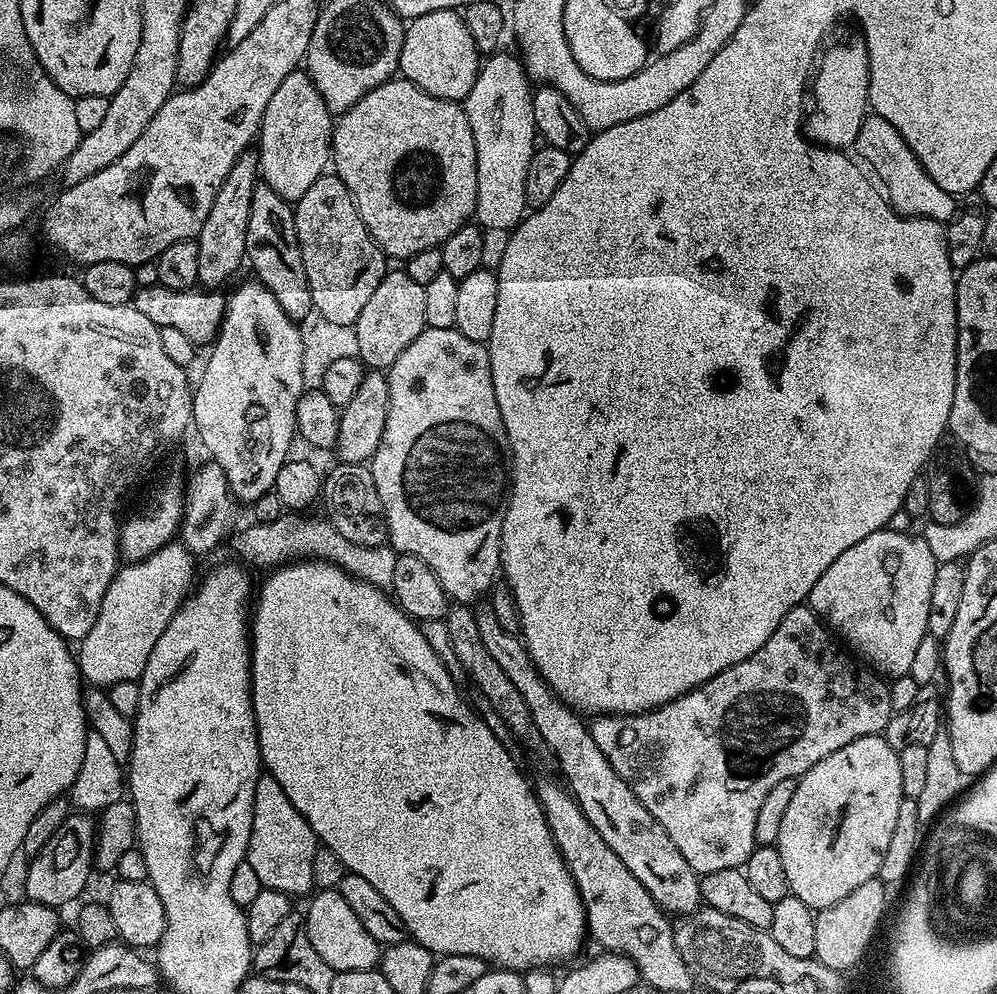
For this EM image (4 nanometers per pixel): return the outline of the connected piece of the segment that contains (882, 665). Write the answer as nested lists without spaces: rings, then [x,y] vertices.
[[[881,530],[870,534],[870,538],[862,538],[862,542],[850,546],[850,550],[843,552],[839,558],[834,558],[834,562],[830,562],[830,570],[826,570],[826,574],[822,574],[822,578],[818,578],[818,582],[814,582],[814,590],[810,590],[806,604],[845,645],[847,645],[846,643],[849,644],[847,647],[851,649],[857,657],[859,657],[858,655],[861,656],[861,658],[859,657],[861,661],[869,660],[869,662],[873,664],[869,665],[871,665],[877,673],[883,674],[888,678],[906,676],[910,670],[910,661],[914,659],[914,653],[918,650],[918,642],[922,642],[922,638],[928,635],[926,614],[930,610],[930,590],[934,590],[936,566],[937,562],[934,555],[931,554],[929,546],[920,534],[898,534],[897,532]]]

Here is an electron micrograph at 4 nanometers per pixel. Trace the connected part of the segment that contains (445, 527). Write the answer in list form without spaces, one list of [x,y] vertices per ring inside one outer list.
[[[425,327],[422,334],[418,334],[418,338],[414,338],[414,342],[410,342],[410,346],[406,346],[406,350],[402,350],[402,354],[398,354],[398,362],[394,362],[392,367],[387,369],[388,390],[390,398],[388,399],[388,409],[386,410],[386,426],[382,430],[382,442],[378,442],[378,450],[374,450],[370,461],[372,470],[372,478],[374,480],[374,490],[378,492],[378,498],[382,502],[382,510],[384,511],[384,521],[388,527],[387,543],[391,545],[397,553],[413,556],[414,558],[422,558],[422,562],[426,562],[426,566],[430,566],[430,570],[434,570],[434,574],[438,578],[438,582],[442,582],[442,590],[448,595],[449,601],[455,602],[460,606],[472,606],[481,599],[480,596],[489,591],[493,587],[494,581],[497,579],[498,573],[501,571],[500,566],[500,539],[502,538],[502,522],[504,521],[504,509],[506,507],[506,493],[510,488],[510,453],[508,451],[508,439],[506,438],[506,426],[502,426],[502,414],[498,410],[498,398],[494,398],[494,382],[490,374],[490,358],[488,350],[484,344],[474,342],[470,338],[466,338],[466,334],[462,334],[457,328],[430,328]]]

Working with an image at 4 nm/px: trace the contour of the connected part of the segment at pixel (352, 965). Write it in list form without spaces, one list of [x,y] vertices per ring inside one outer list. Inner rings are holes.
[[[325,888],[317,891],[308,902],[308,912],[303,913],[306,934],[310,934],[310,942],[314,950],[318,950],[318,955],[324,959],[326,966],[330,966],[337,973],[366,970],[379,965],[382,945],[370,938],[362,921],[355,916],[354,910],[350,910],[346,898],[342,898],[337,889]]]

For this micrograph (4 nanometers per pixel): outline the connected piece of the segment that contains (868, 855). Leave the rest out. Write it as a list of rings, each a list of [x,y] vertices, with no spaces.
[[[883,735],[863,736],[846,746],[834,750],[796,780],[794,798],[782,818],[775,848],[786,870],[789,893],[814,910],[842,902],[850,890],[858,890],[862,882],[877,879],[882,866],[882,854],[890,846],[894,825],[898,819],[898,806],[905,800],[902,790],[902,770],[898,766],[898,751],[884,741]]]

